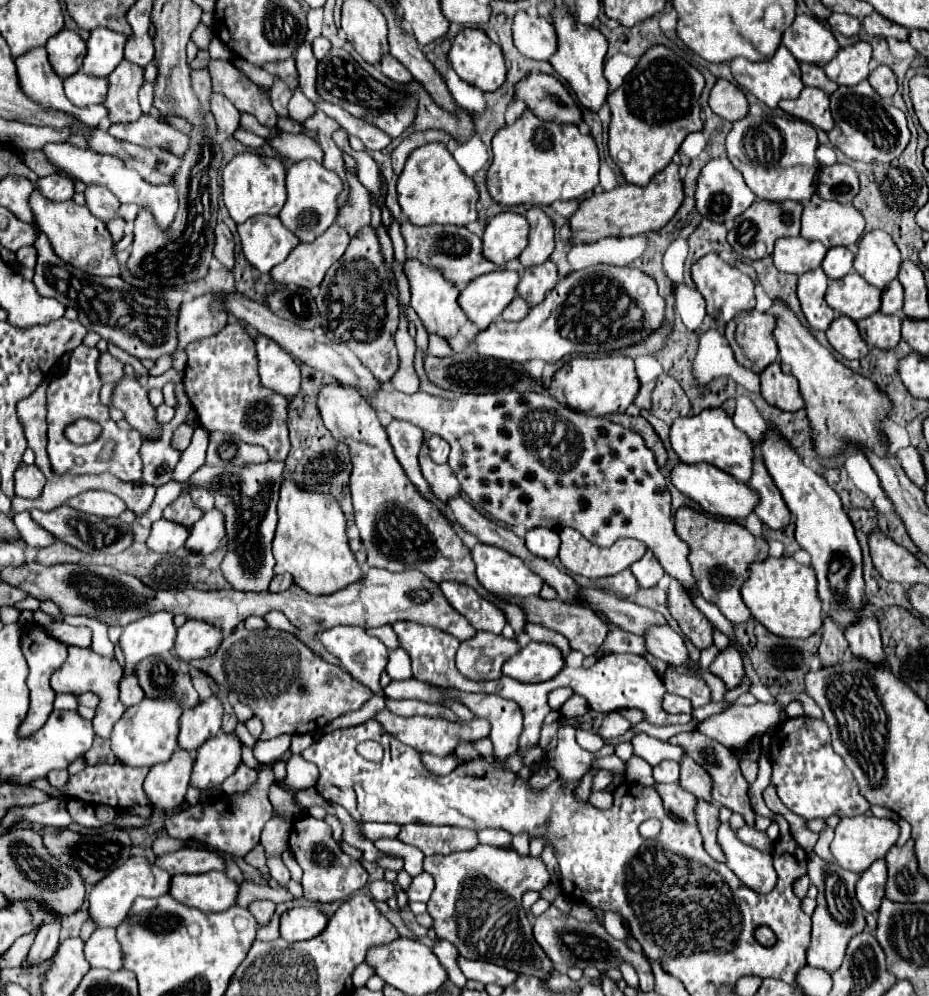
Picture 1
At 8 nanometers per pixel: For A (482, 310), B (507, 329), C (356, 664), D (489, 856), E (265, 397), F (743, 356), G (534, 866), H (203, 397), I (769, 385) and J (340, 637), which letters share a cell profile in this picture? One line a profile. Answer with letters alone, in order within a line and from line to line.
A
B
C J
D G
E H
F
I

